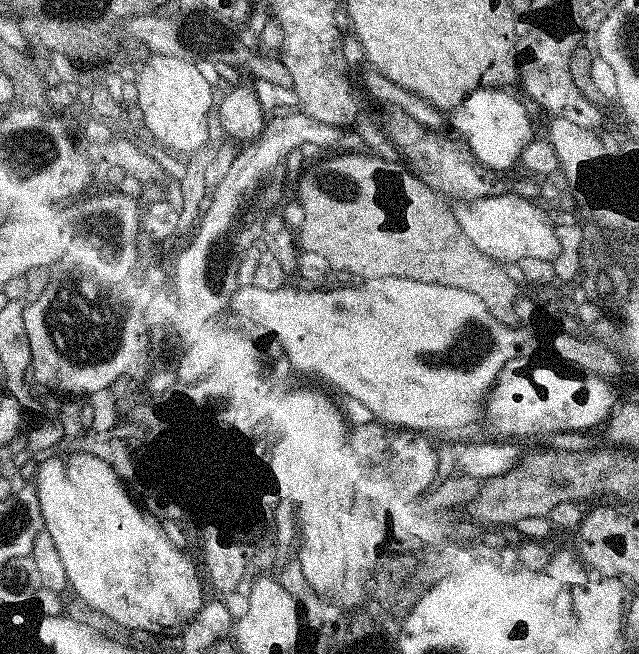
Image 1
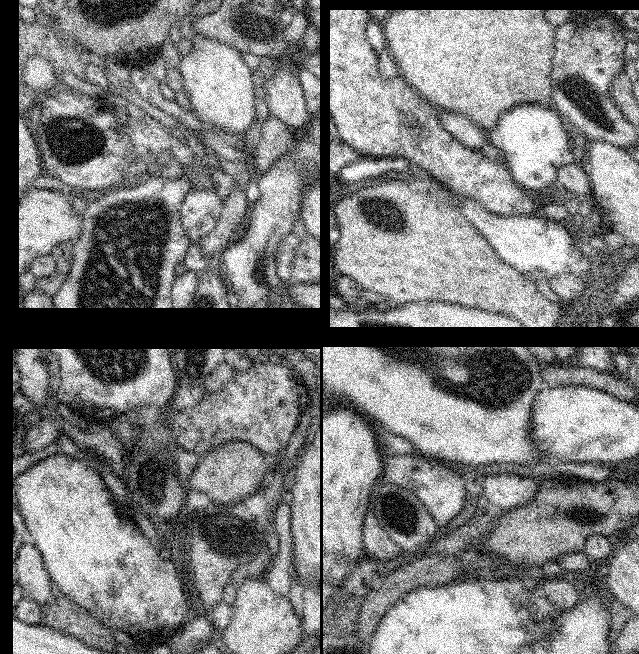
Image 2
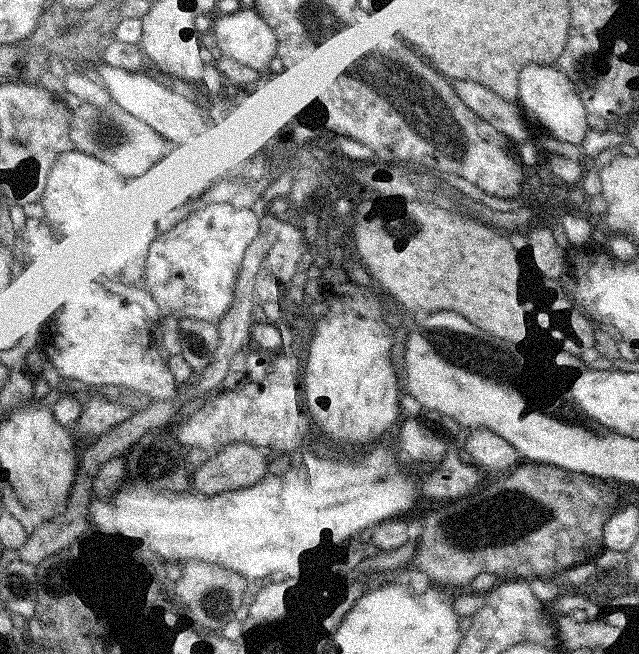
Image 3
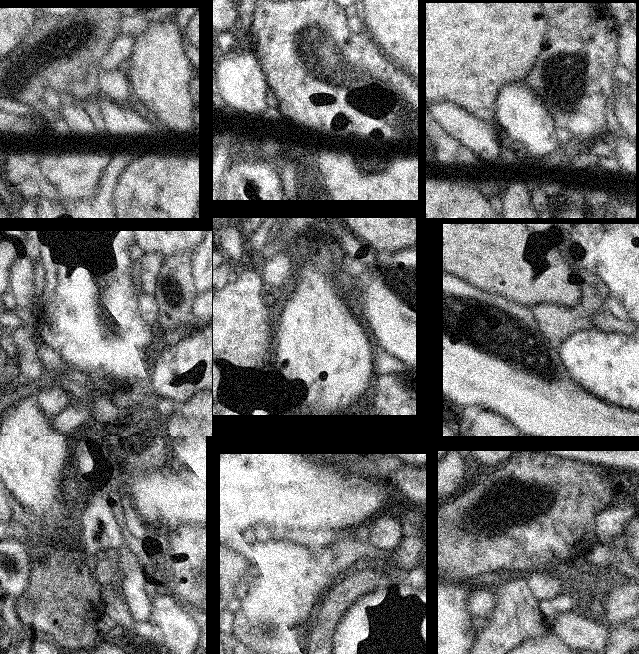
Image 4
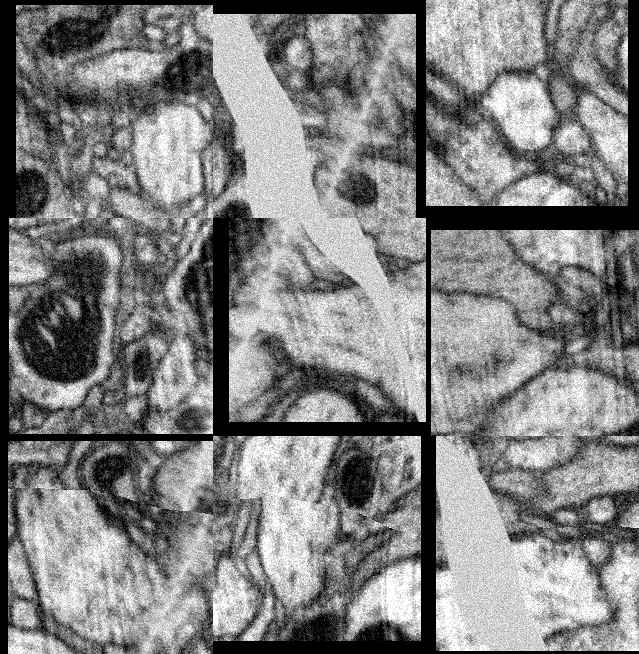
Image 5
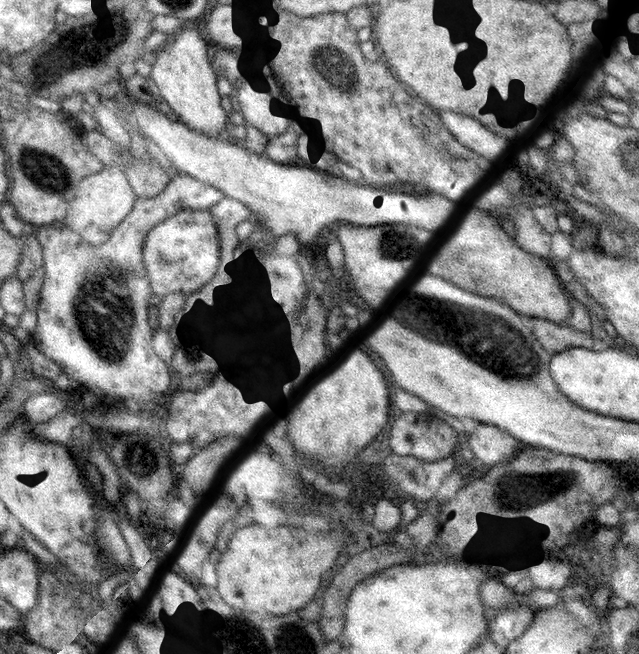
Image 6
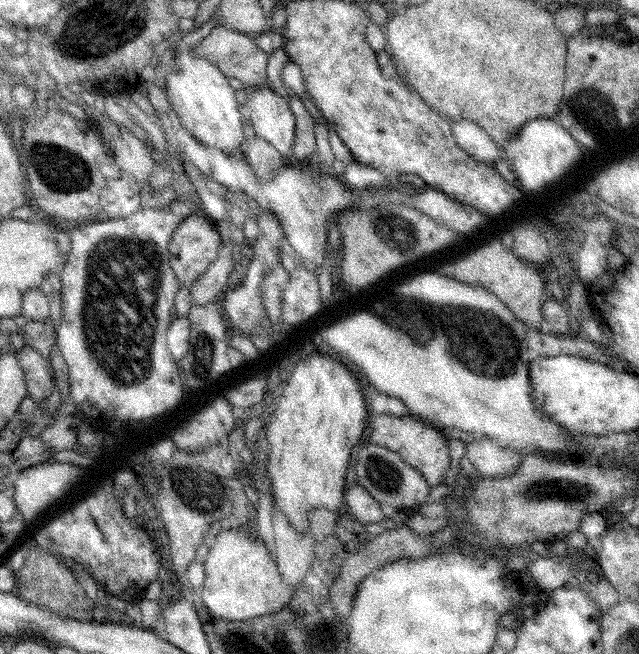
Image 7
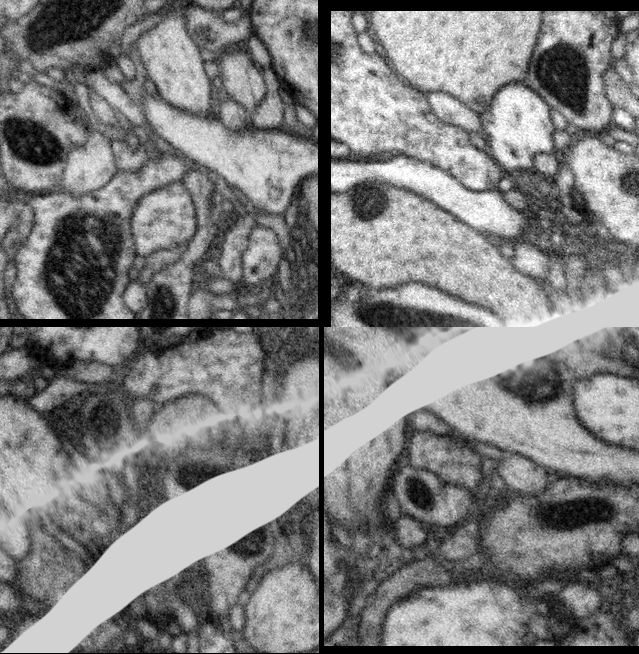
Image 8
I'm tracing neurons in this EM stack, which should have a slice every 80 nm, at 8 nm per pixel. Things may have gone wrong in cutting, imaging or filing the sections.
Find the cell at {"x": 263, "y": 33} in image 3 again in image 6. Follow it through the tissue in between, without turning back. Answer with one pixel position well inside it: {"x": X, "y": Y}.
{"x": 257, "y": 98}

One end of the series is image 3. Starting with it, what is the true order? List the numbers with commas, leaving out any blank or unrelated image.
3, 4, 6, 8, 7, 2, 1, 5

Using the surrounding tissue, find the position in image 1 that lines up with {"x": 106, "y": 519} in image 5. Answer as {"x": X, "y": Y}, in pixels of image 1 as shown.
{"x": 137, "y": 507}

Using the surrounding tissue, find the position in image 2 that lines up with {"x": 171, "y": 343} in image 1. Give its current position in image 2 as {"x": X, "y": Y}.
{"x": 193, "y": 366}

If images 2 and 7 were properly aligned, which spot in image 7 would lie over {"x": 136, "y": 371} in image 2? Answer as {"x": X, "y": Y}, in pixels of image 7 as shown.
{"x": 143, "y": 378}

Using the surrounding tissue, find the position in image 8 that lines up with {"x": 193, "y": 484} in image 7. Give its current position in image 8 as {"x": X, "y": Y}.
{"x": 201, "y": 475}

